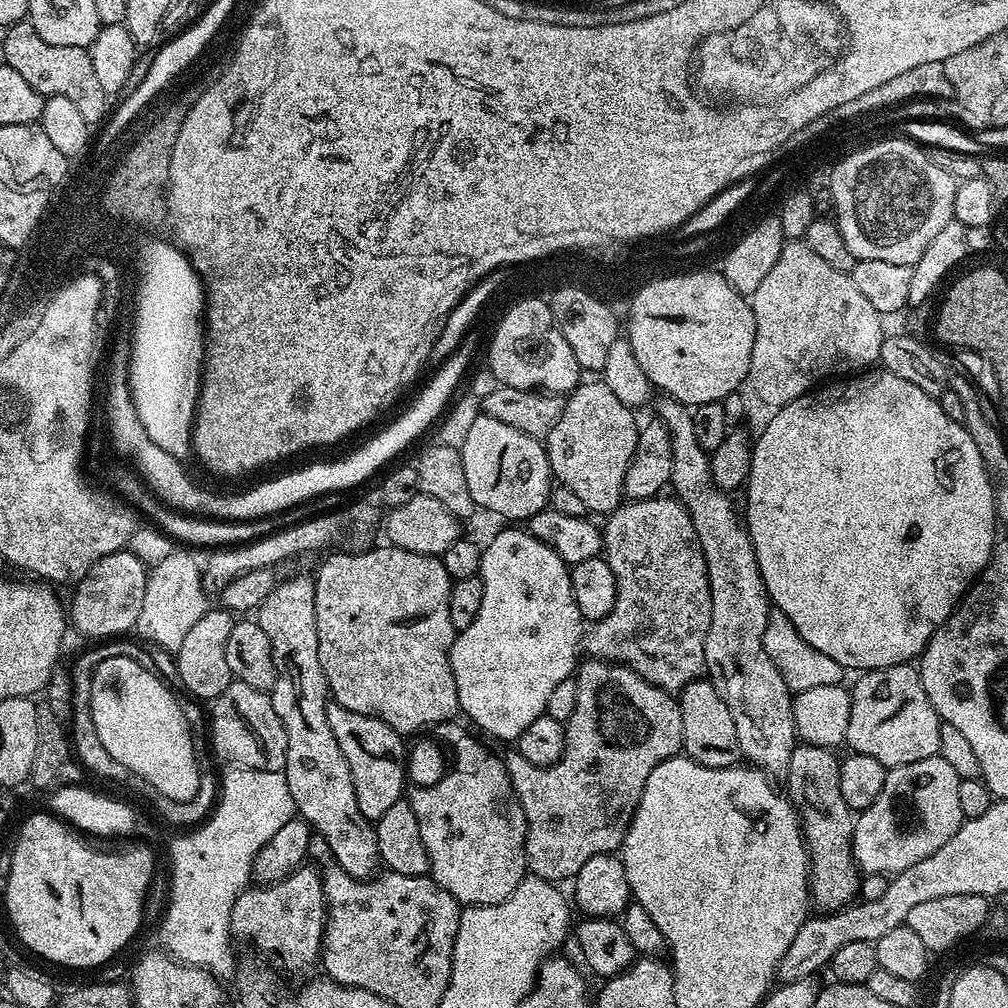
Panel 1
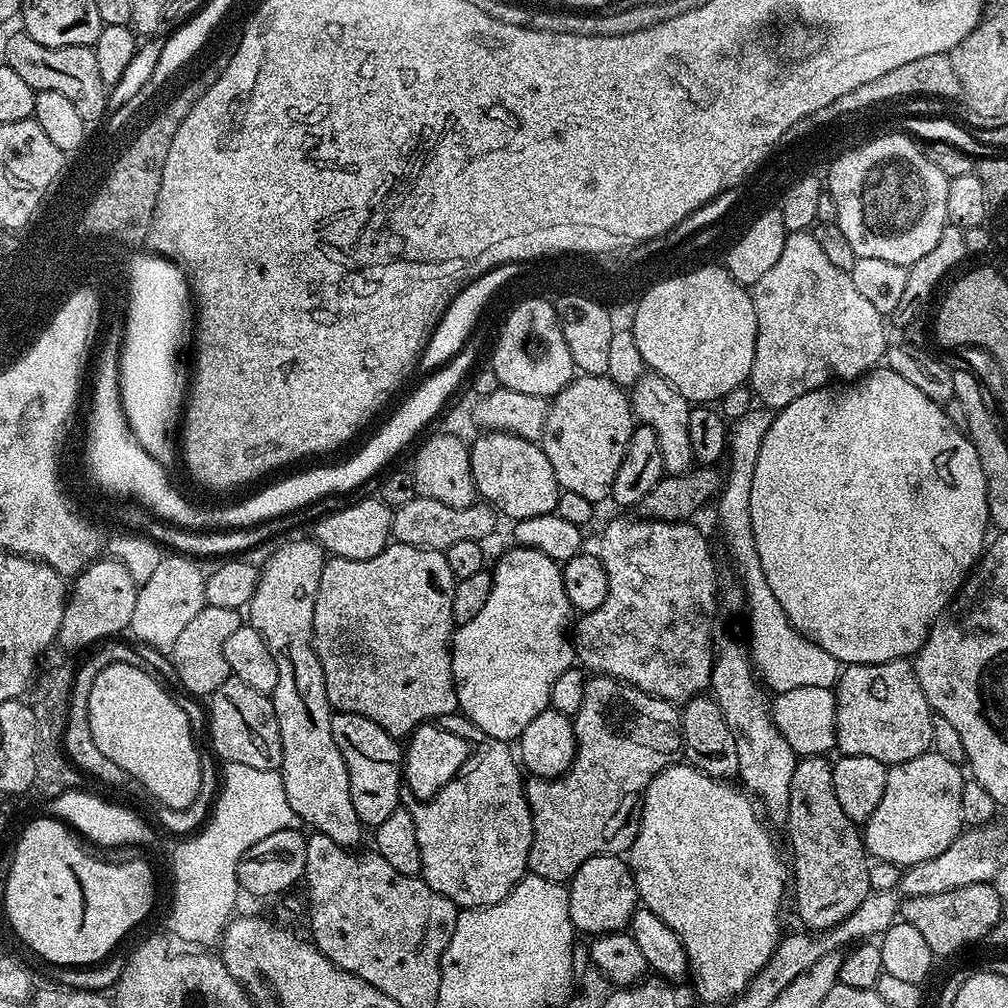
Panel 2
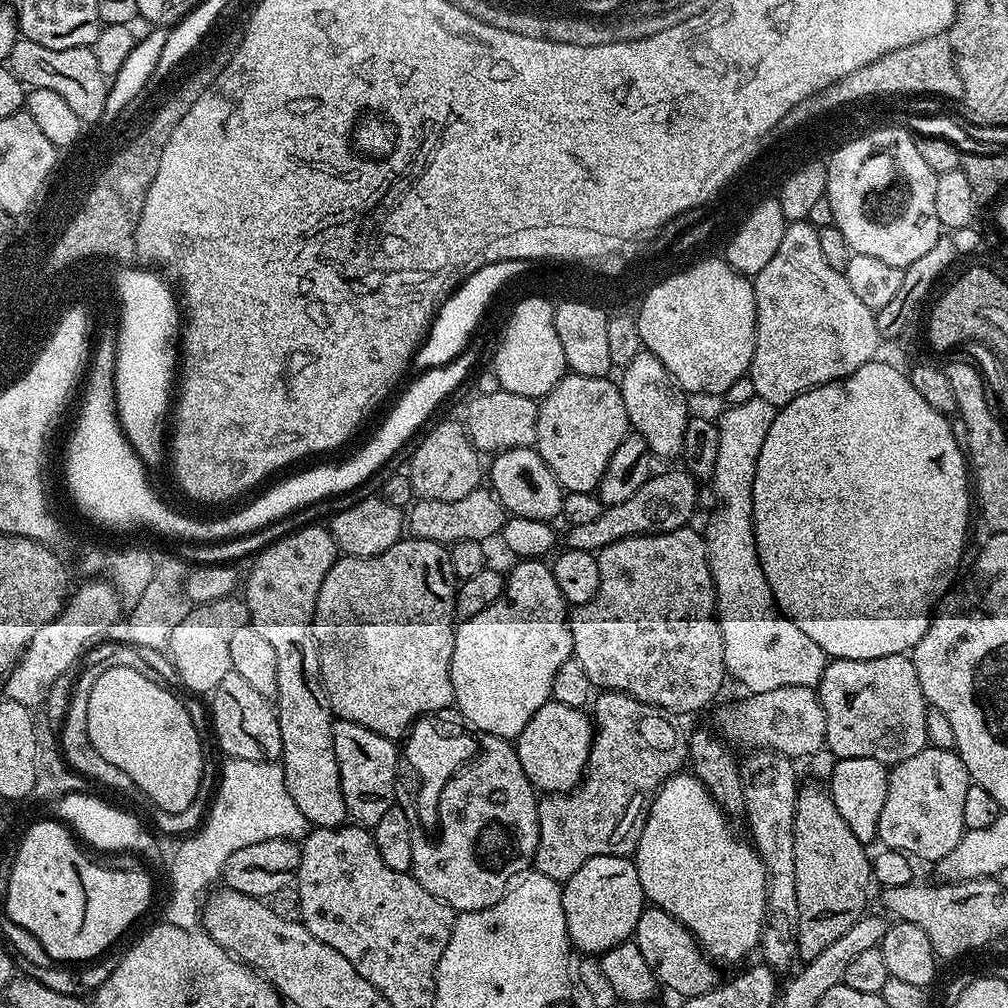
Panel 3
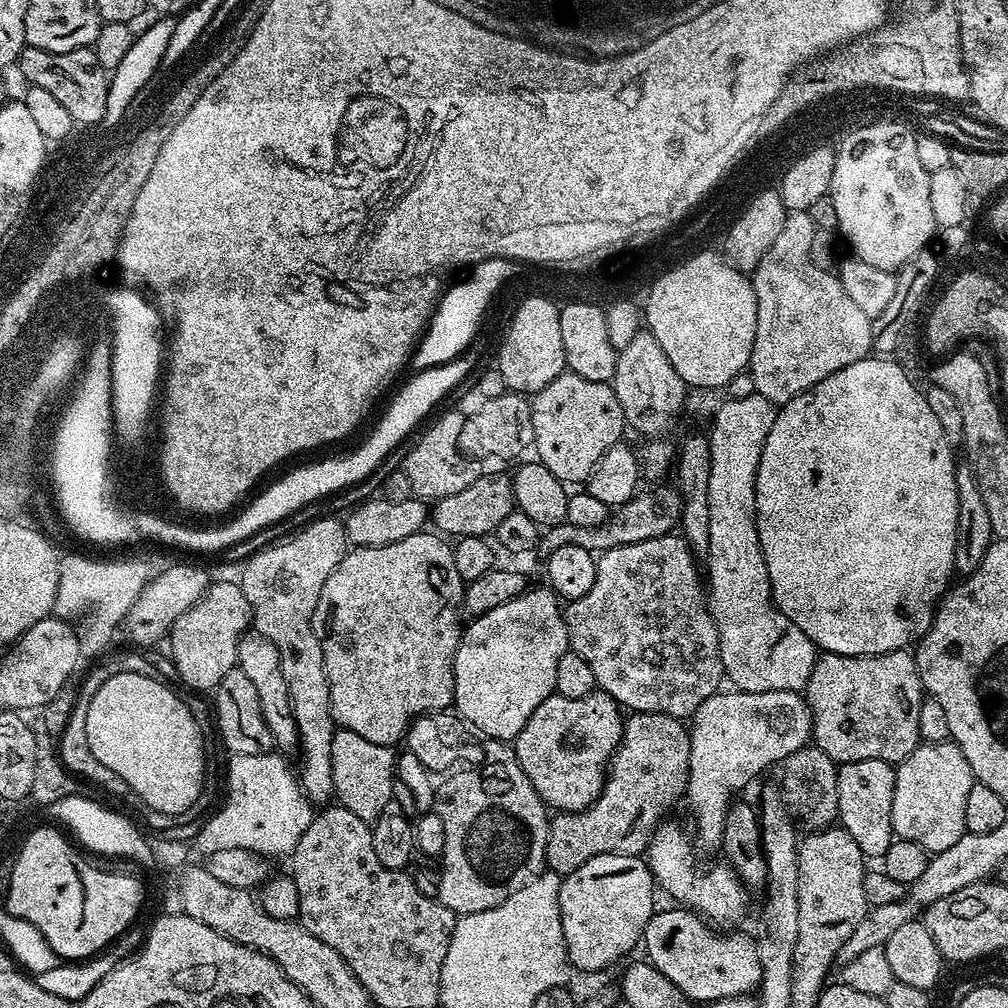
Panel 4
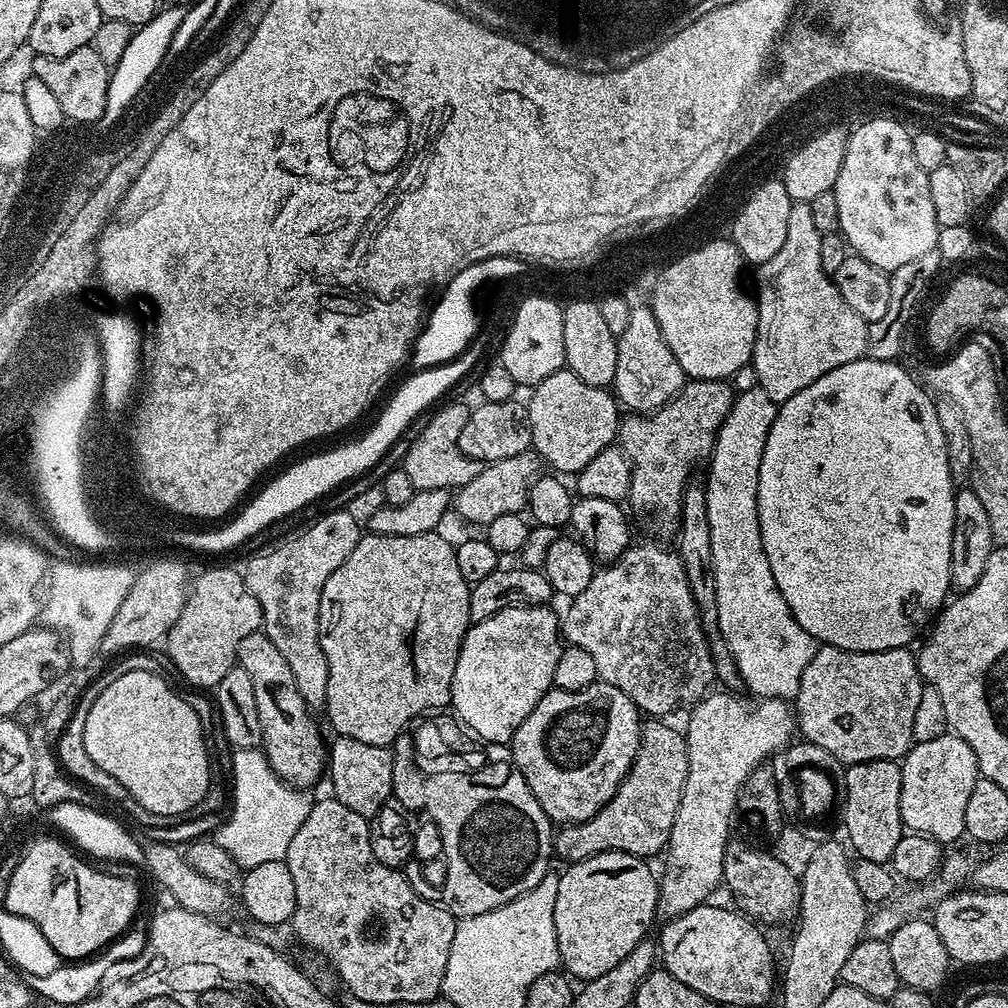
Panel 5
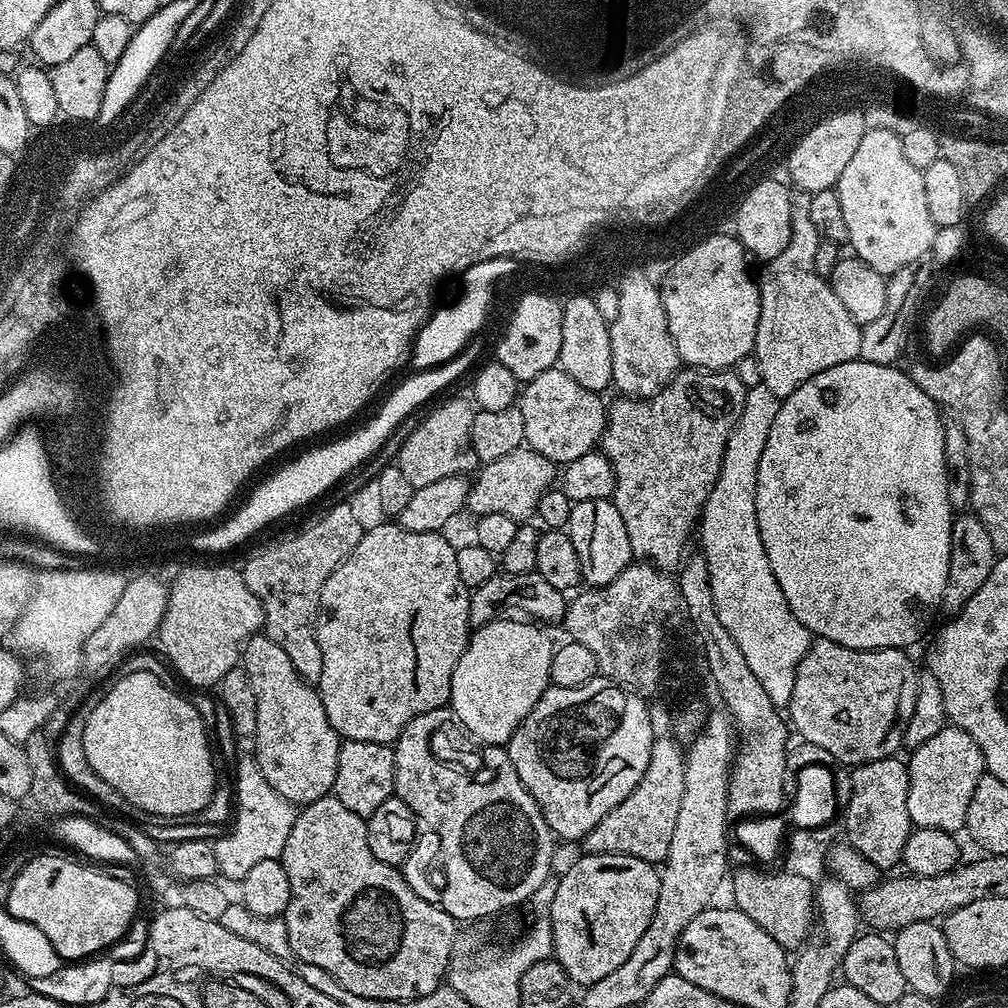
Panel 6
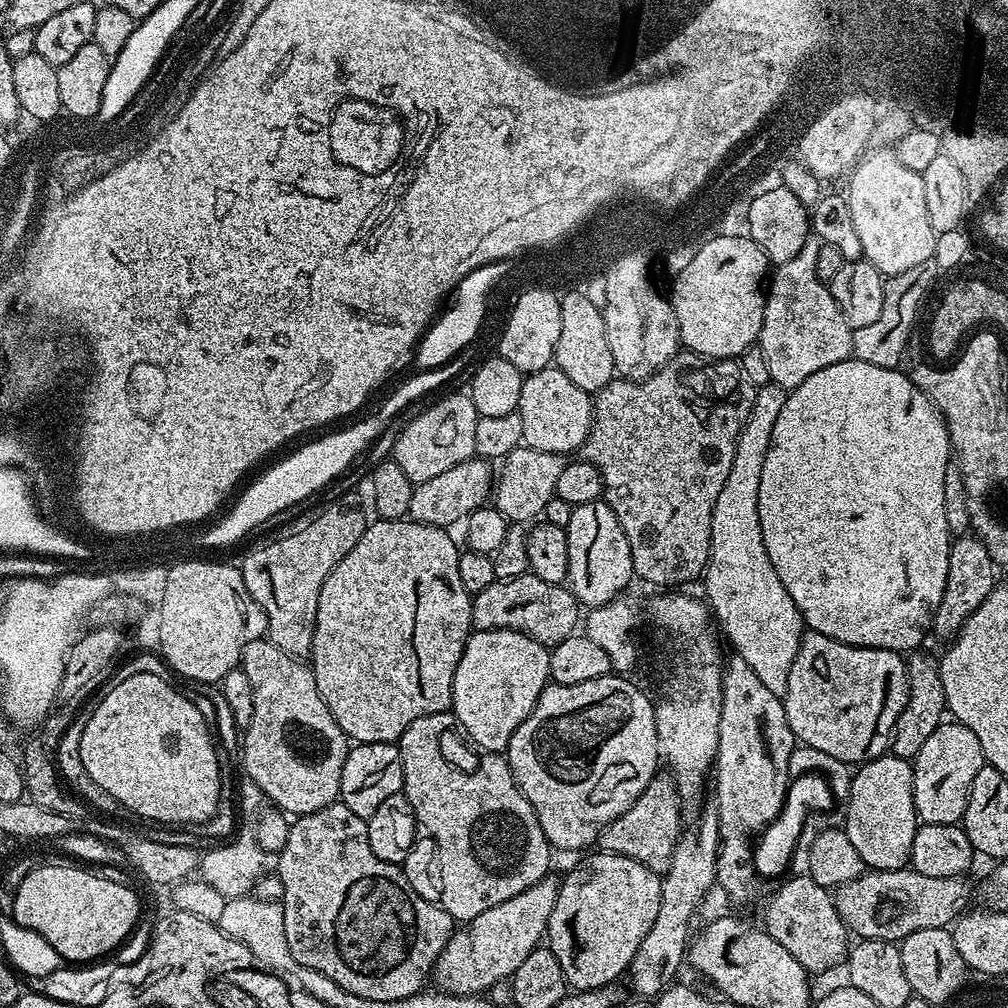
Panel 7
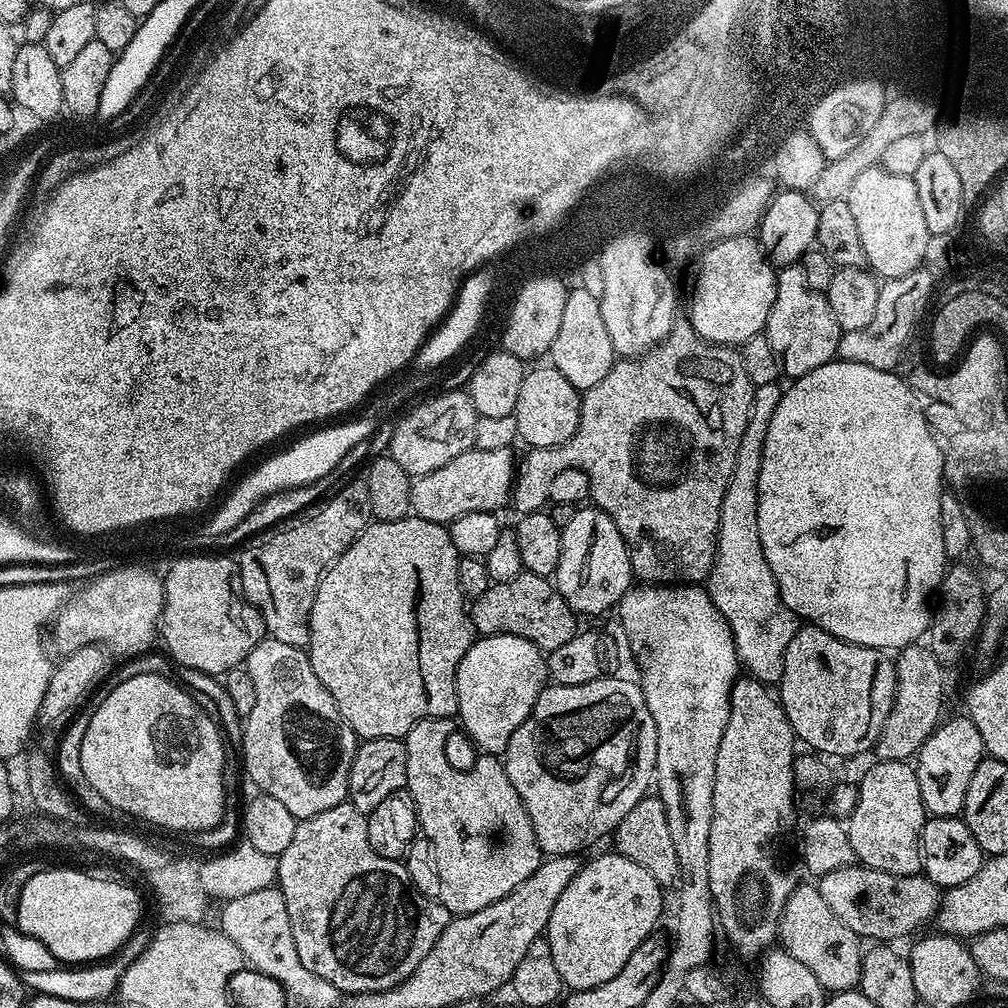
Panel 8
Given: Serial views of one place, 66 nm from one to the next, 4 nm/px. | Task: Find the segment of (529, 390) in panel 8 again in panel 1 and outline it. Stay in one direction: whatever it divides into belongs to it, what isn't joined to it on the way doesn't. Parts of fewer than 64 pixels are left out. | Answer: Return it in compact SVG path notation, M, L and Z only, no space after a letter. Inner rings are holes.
M581 382L577 384L573 392L567 393L562 414L558 422L554 422L554 426L548 431L546 447L552 475L559 483L570 486L574 494L578 494L578 498L586 505L589 513L609 514L615 511L625 499L626 470L630 466L636 443L640 437L640 428L638 423L636 424L635 415L637 413L623 405L621 399L603 382L596 382L596 384Z

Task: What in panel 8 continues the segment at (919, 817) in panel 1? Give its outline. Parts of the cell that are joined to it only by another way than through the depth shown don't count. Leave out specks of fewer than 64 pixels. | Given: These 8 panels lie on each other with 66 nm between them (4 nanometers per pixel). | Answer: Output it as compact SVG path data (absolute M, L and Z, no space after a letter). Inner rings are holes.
M960 714L949 724L941 723L933 730L914 757L918 790L922 790L924 811L929 817L960 816L963 813L970 778L974 778L974 770L978 770L985 756L982 734L978 734L978 726L974 726L967 715Z

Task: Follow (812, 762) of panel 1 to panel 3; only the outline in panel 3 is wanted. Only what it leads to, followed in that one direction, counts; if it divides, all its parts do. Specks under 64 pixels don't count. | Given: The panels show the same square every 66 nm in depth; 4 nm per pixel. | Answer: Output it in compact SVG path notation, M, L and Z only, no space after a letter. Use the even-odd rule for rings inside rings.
M801 783L796 789L796 813L794 814L794 886L798 890L798 926L796 943L801 957L811 958L826 950L830 942L838 942L854 922L865 915L868 904L868 887L873 887L872 861L869 849L854 838L850 826L838 814L832 793L823 783Z

